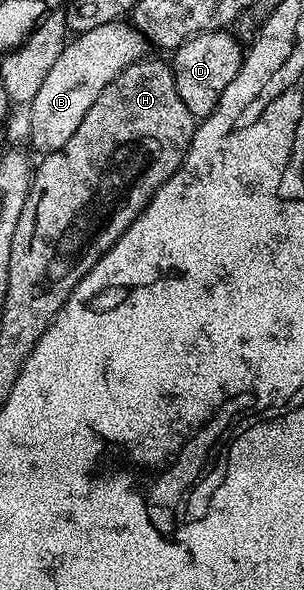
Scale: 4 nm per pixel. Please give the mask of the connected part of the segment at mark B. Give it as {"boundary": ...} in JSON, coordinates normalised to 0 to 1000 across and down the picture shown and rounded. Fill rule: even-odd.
{"boundary":[[[421,37],[319,44],[313,51],[240,59],[214,73],[191,105],[178,105],[164,125],[151,125],[151,139],[138,139],[125,159],[112,159],[92,190],[99,232],[132,261],[204,254],[204,247],[230,241],[230,227],[257,220],[270,200],[283,200],[283,186],[322,173],[322,159],[336,159],[401,119],[477,100],[474,81],[474,63]]]}

